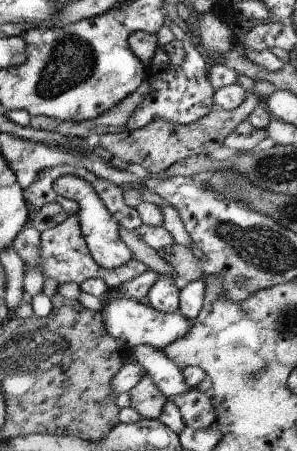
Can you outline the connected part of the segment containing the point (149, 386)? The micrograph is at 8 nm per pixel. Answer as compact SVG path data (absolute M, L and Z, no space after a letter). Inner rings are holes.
M145 374L139 384L128 393L130 407L140 414L141 419L158 419L169 400L148 374Z

